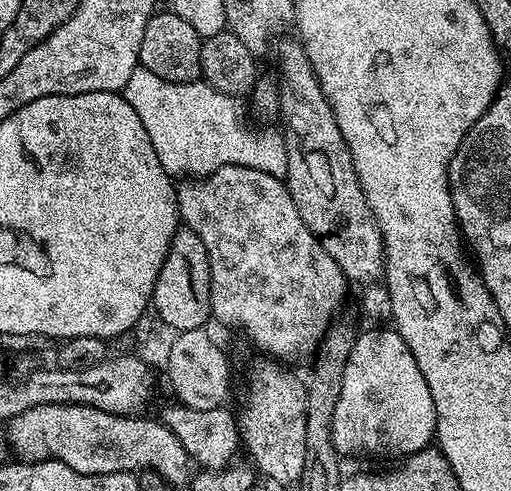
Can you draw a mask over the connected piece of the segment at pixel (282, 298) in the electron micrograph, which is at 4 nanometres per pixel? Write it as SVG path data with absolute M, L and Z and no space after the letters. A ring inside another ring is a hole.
M222 166L214 170L211 176L181 179L176 190L176 201L180 207L183 227L194 230L194 234L198 234L198 238L202 238L202 243L206 246L206 254L210 254L211 319L217 320L220 324L229 324L232 328L241 328L258 347L266 351L263 353L277 361L289 362L288 360L304 360L308 355L311 357L319 349L320 341L323 340L332 321L337 319L341 311L339 308L344 304L344 295L347 294L350 284L344 271L338 266L338 262L334 262L334 258L326 254L326 250L320 245L320 239L310 230L310 226L306 226L306 222L302 222L302 214L298 214L298 206L294 206L294 198L290 194L287 183L281 177L271 176L262 170L254 170L246 166Z

